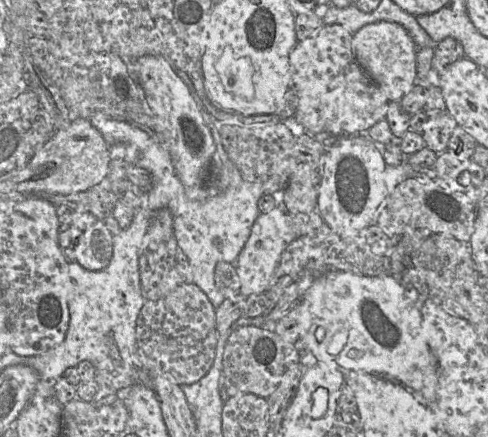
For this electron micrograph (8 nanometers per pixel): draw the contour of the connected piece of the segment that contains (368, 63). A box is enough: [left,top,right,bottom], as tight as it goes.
[352,21,418,102]

